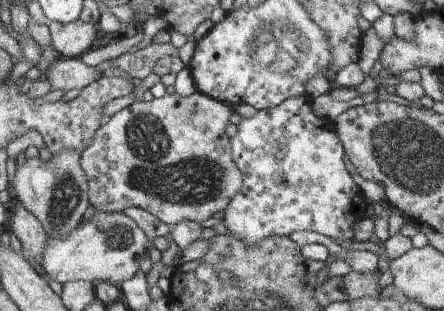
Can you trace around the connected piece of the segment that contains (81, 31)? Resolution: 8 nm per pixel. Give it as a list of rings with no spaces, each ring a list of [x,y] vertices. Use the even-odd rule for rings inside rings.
[[[78,19],[68,24],[51,22],[52,45],[62,57],[82,57],[89,52],[98,30],[94,24]]]

